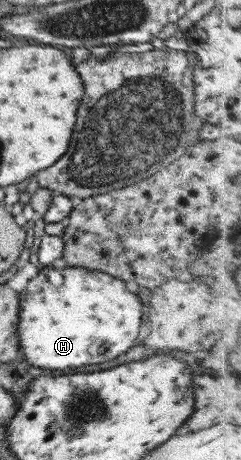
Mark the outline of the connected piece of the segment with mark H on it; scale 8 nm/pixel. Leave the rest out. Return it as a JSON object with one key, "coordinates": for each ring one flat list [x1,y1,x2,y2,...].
{"coordinates":[[45,266,19,292,17,346,29,366,45,370,73,370,89,364,101,364,127,352,133,344,141,324,141,308,144,306,137,294,129,292,122,280,103,274,103,271,87,270,87,267]]}

